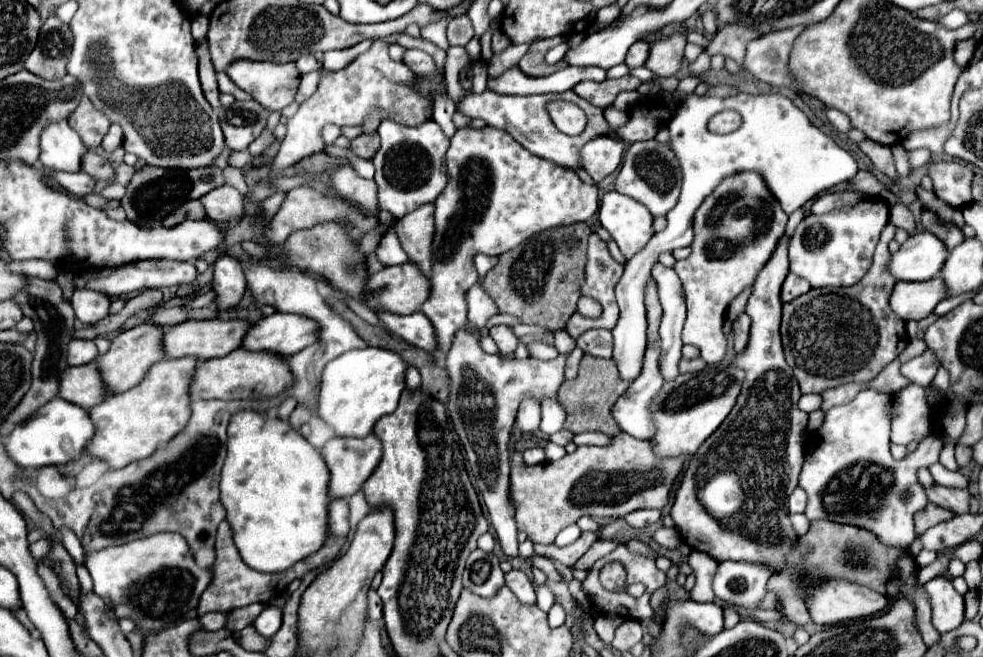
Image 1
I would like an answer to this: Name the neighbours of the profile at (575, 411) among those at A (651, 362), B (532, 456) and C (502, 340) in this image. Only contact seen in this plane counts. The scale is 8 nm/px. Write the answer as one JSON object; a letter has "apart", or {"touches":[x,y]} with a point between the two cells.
{"A":{"touches":[612,406]},"B":"apart","C":"apart"}

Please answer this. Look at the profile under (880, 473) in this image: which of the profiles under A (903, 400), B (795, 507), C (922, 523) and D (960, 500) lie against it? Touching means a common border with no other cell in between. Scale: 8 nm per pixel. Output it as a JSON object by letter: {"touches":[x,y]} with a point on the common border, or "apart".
{"A":{"touches":[890,430]},"B":{"touches":[806,495]},"C":{"touches":[913,519]},"D":{"touches":[927,496]}}

